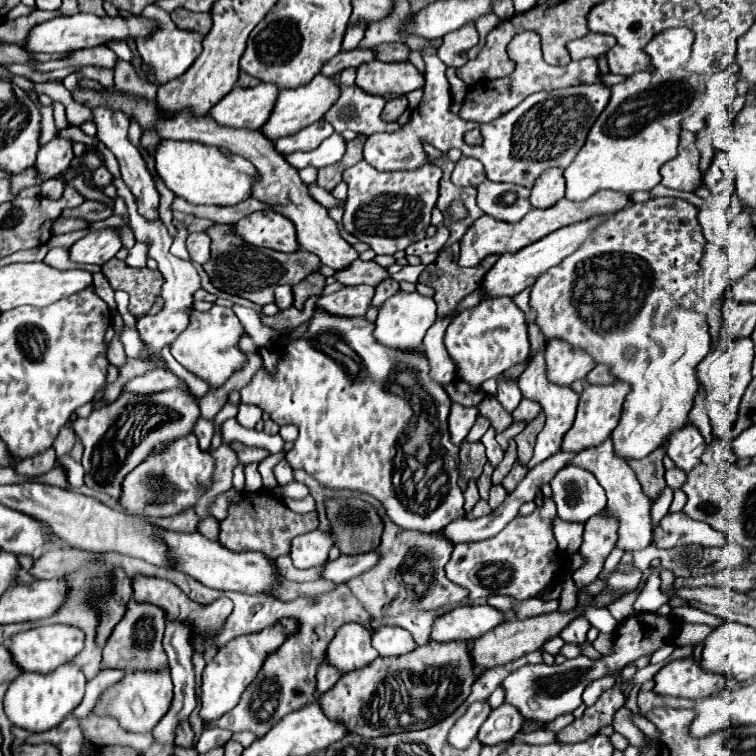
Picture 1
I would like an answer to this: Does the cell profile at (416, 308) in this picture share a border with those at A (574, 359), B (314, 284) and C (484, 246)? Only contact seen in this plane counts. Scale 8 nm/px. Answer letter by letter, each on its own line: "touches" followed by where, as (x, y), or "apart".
A: apart
B: apart
C: apart

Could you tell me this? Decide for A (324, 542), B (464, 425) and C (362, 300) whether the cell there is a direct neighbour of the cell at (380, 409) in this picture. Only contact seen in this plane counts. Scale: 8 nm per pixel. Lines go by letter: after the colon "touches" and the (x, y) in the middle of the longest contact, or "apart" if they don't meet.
A: apart
B: touches (448, 429)
C: touches (339, 316)

